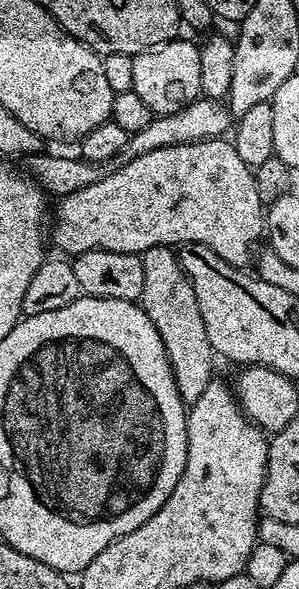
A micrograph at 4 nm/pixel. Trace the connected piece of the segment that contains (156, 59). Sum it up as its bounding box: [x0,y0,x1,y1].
[132,36,201,116]

